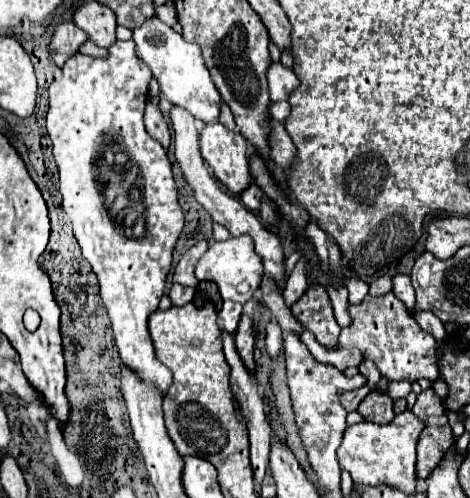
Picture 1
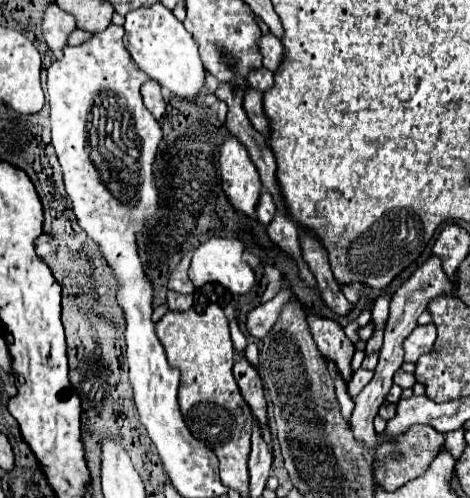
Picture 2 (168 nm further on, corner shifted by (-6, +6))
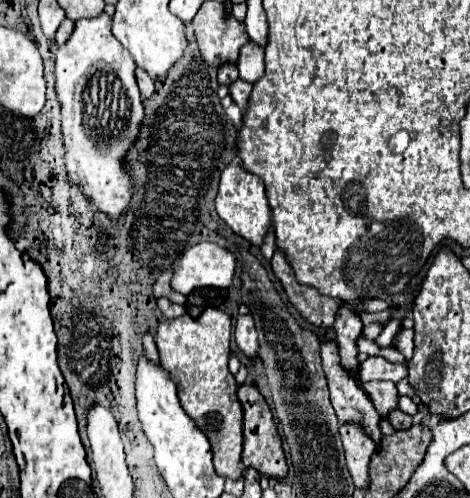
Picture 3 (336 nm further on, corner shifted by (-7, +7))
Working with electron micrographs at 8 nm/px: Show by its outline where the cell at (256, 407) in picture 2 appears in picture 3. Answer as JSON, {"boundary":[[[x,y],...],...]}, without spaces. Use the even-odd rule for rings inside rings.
{"boundary":[[[242,384],[238,388],[238,398],[244,408],[244,452],[242,452],[242,462],[244,466],[256,468],[262,476],[274,476],[274,478],[284,478],[288,472],[286,466],[286,456],[282,450],[280,434],[276,428],[276,422],[272,418],[272,412],[264,400],[264,396],[258,392],[254,384]]]}

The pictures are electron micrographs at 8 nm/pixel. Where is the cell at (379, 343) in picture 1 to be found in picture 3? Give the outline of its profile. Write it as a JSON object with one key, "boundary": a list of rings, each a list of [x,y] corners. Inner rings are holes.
{"boundary":[[[403,329],[396,340],[396,347],[406,360],[410,360],[414,354],[414,330]]]}

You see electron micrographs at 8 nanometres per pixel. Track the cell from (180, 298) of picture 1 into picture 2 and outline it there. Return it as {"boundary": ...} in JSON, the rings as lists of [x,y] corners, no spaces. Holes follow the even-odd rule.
{"boundary":[[[175,291],[167,293],[167,307],[171,311],[185,311],[191,305],[193,305],[193,297],[191,295],[181,295],[181,293],[175,293]]]}

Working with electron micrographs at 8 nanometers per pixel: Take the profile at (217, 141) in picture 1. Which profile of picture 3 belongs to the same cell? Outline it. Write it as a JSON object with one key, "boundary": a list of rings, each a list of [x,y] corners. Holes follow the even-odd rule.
{"boundary":[[[236,162],[228,164],[220,176],[216,212],[236,234],[240,234],[242,238],[260,246],[266,230],[270,228],[270,218],[272,218],[270,206],[266,200],[266,192],[264,192],[264,182],[256,174],[244,170],[242,164],[236,164]]]}

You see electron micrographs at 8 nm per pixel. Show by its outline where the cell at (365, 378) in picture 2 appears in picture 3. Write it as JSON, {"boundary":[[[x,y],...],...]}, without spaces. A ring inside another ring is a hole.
{"boundary":[[[370,356],[360,364],[358,372],[362,382],[376,382],[376,380],[398,382],[406,376],[406,364],[390,364],[382,356]]]}

